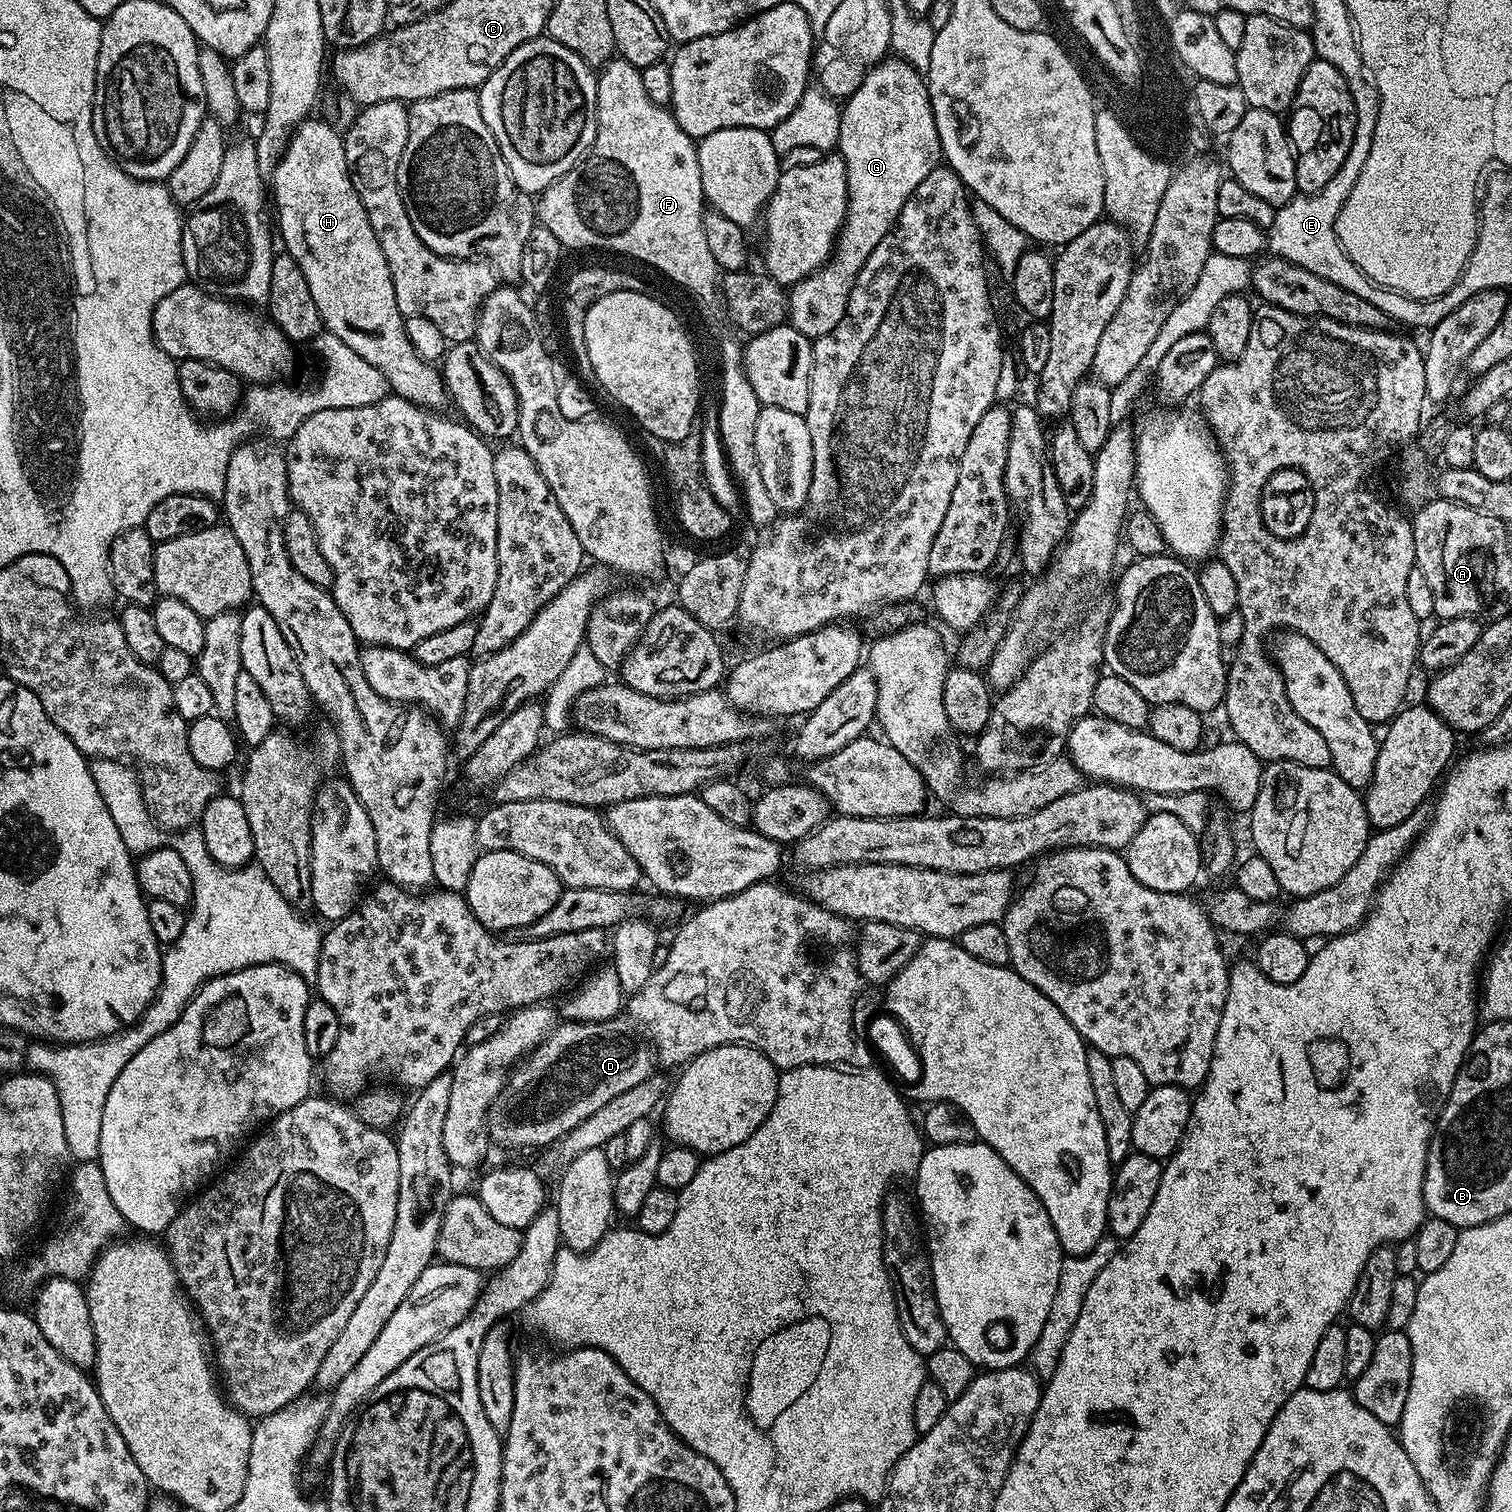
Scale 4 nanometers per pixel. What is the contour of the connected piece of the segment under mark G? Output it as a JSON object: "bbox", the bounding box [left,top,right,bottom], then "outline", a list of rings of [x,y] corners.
{"bbox":[787,58,942,338],"outline":[[[885,58],[871,68],[858,90],[843,101],[840,113],[840,142],[838,155],[846,166],[846,182],[848,183],[848,217],[844,219],[844,227],[836,237],[836,246],[832,255],[816,272],[809,274],[805,280],[791,285],[787,293],[788,315],[792,327],[809,338],[825,336],[842,322],[846,314],[846,306],[850,302],[852,288],[856,284],[856,275],[862,266],[874,254],[878,242],[886,238],[886,234],[896,225],[898,214],[902,214],[902,206],[922,186],[922,178],[930,174],[942,160],[938,126],[934,122],[934,110],[930,106],[930,94],[925,77],[914,66],[899,58]]]}

